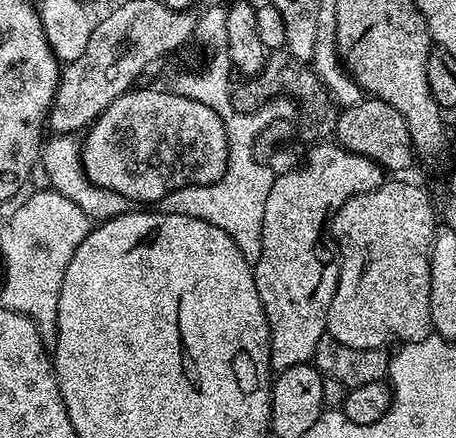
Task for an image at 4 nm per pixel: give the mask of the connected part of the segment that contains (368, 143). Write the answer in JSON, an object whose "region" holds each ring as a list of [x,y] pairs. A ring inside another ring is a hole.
{"region":[[[371,96],[356,102],[353,106],[341,109],[337,115],[335,139],[344,149],[354,152],[358,156],[366,156],[374,160],[385,171],[404,170],[414,159],[414,149],[411,142],[410,130],[407,122],[402,118],[402,112],[390,104]]]}

